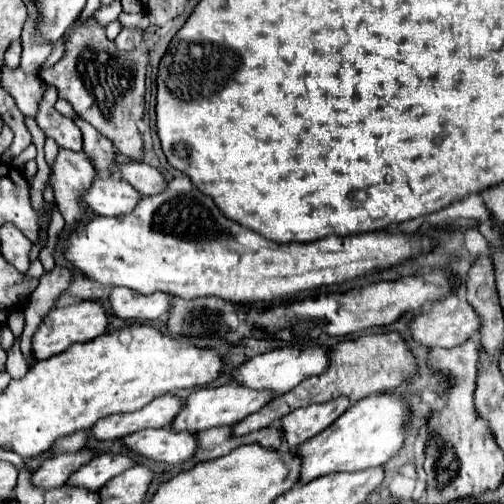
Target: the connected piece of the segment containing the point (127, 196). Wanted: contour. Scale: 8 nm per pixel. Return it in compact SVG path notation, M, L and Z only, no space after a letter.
M96 177L96 181L82 193L82 199L84 207L92 213L112 217L130 213L142 195L116 177Z

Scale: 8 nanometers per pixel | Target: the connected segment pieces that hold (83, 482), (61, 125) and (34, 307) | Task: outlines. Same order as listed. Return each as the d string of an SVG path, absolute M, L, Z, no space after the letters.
M102 453L94 459L90 459L90 463L86 463L86 467L80 467L78 471L74 471L74 475L70 475L66 485L82 487L88 491L98 491L102 485L106 485L106 481L110 481L112 477L124 473L126 469L130 469L134 465L136 463L128 455Z
M46 85L36 121L40 129L46 133L46 137L52 137L60 147L70 151L82 151L82 133L78 131L76 123L70 117L64 117L54 109L56 99L58 99L56 89Z
M56 267L54 271L46 273L40 277L40 285L32 291L30 295L30 303L26 305L26 325L24 325L24 331L22 331L22 353L26 355L26 359L30 361L30 341L32 341L32 335L38 327L38 323L42 321L42 317L52 309L54 305L54 299L68 289L70 285L70 271L64 269L64 267Z

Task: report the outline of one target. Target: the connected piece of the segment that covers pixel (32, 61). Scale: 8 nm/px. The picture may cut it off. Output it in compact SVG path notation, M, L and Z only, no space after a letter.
M27 18L21 34L23 50L20 67L26 74L37 74L46 57L52 53L50 43L41 43L35 38L33 27L33 20Z

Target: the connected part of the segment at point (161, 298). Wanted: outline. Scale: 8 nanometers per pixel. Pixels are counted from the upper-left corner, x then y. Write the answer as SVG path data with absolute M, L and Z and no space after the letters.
M114 287L110 291L110 305L112 313L120 319L150 321L166 315L166 311L170 309L170 297L164 293L132 295L132 291L128 291L126 287Z

